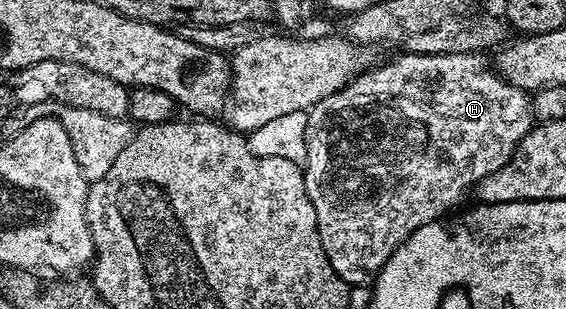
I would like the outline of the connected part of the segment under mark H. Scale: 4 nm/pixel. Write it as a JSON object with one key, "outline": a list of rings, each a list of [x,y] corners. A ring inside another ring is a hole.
{"outline":[[[480,52],[394,56],[392,60],[401,71],[401,79],[405,75],[407,81],[401,91],[395,91],[399,97],[391,101],[393,113],[385,113],[385,105],[373,109],[377,119],[375,129],[369,129],[369,113],[367,125],[351,125],[357,121],[345,119],[339,111],[333,111],[351,105],[349,97],[359,93],[359,83],[352,80],[313,106],[315,115],[309,115],[309,140],[303,162],[305,186],[311,207],[315,207],[323,251],[331,267],[351,287],[368,286],[387,259],[391,259],[393,252],[414,231],[444,218],[450,212],[448,209],[472,185],[473,188],[480,186],[484,177],[502,169],[512,159],[523,138],[533,130],[535,118],[530,94],[506,80],[481,57],[484,56]]]}

